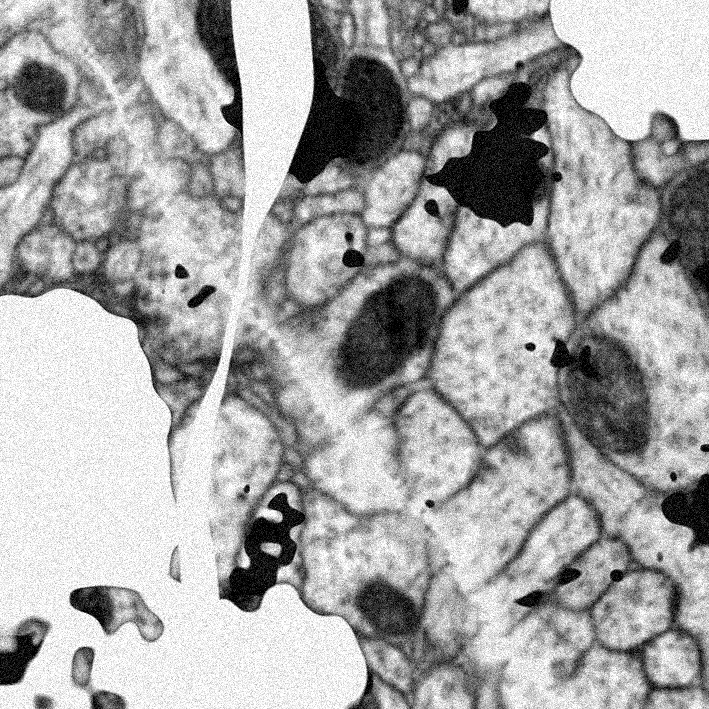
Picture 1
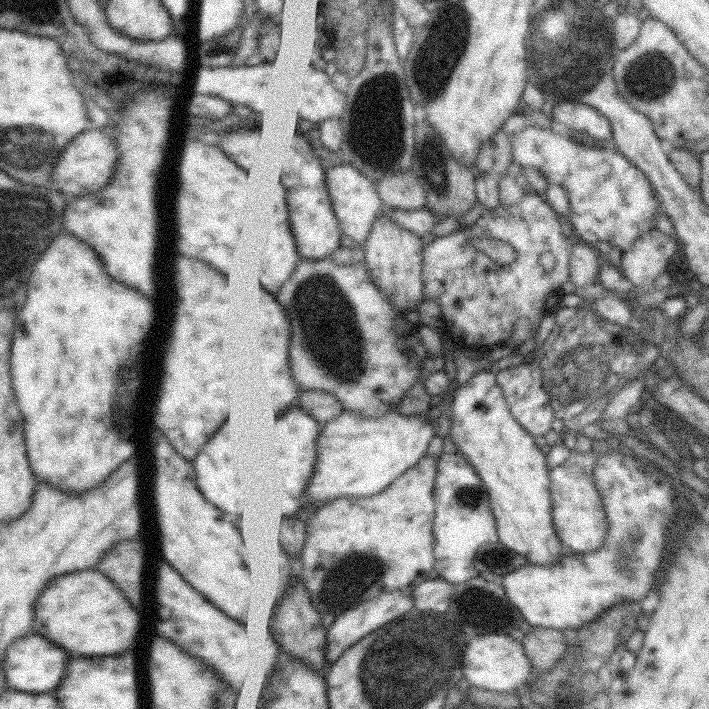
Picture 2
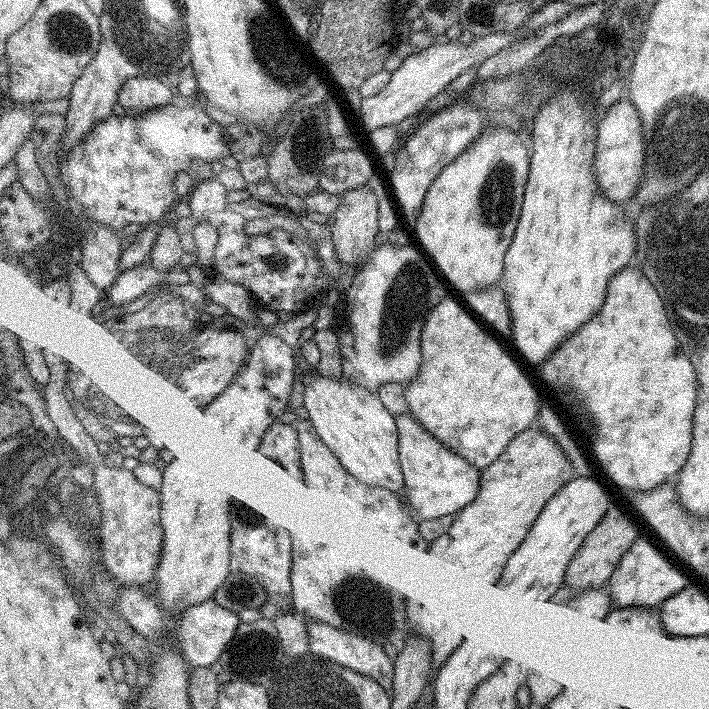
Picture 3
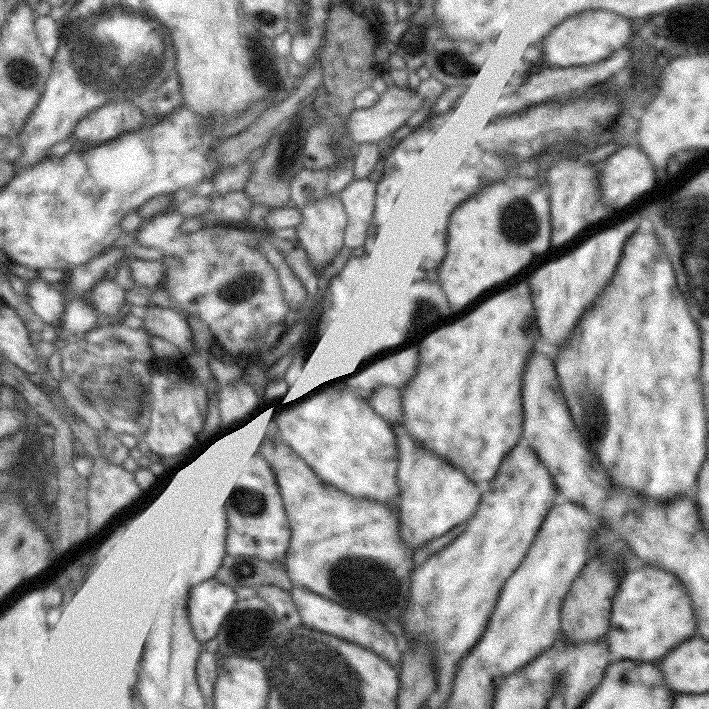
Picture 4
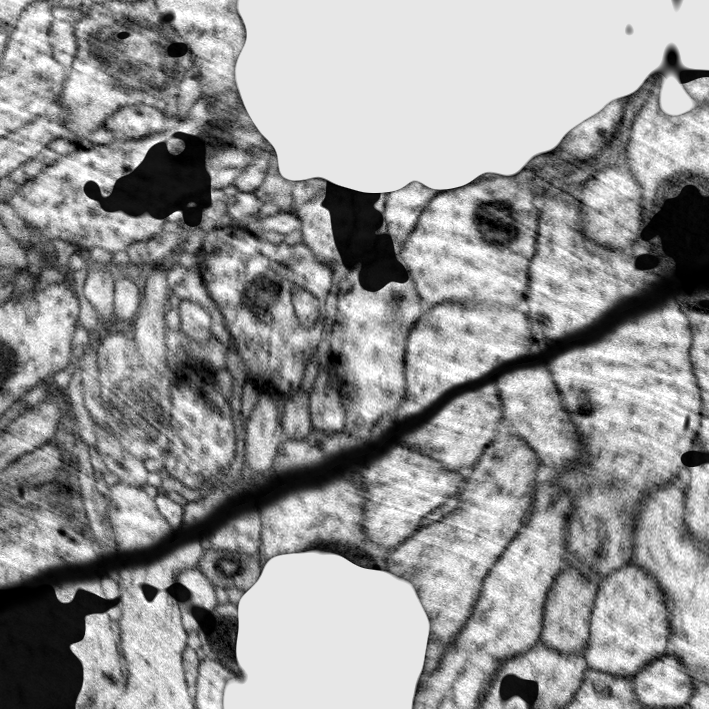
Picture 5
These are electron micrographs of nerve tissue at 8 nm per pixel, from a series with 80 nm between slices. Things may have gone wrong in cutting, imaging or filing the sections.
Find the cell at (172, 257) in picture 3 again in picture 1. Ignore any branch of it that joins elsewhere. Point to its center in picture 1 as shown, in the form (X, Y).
(121, 260)

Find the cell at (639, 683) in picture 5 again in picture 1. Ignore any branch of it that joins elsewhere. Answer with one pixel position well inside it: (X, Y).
(671, 660)

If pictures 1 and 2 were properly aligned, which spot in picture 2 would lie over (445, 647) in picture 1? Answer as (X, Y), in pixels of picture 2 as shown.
(288, 631)

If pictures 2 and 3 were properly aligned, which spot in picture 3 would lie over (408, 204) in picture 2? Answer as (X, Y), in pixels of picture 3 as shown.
(338, 189)

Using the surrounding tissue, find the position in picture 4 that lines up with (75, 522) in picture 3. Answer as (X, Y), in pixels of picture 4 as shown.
(68, 510)

